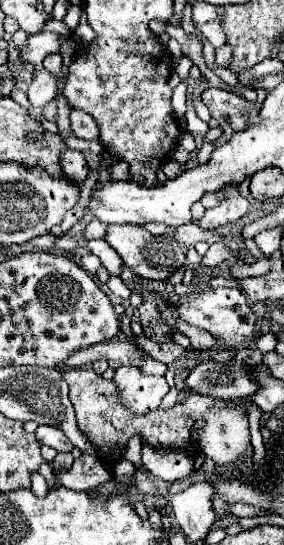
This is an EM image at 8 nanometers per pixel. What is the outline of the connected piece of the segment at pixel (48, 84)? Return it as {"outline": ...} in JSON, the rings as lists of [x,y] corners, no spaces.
{"outline":[[[40,71],[30,87],[28,87],[28,101],[30,101],[30,119],[34,119],[36,123],[42,123],[44,121],[44,107],[56,97],[56,79],[48,73],[48,71]]]}

